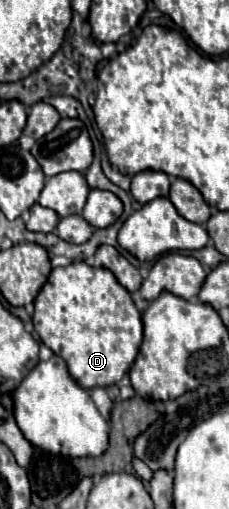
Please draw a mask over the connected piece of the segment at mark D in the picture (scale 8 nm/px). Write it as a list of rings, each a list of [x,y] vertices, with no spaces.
[[[74,261],[66,267],[52,269],[46,285],[34,301],[32,319],[40,341],[66,361],[70,377],[82,389],[108,387],[118,383],[124,373],[128,373],[142,343],[142,319],[130,293],[116,281],[112,271],[106,267],[90,267],[84,261]]]

